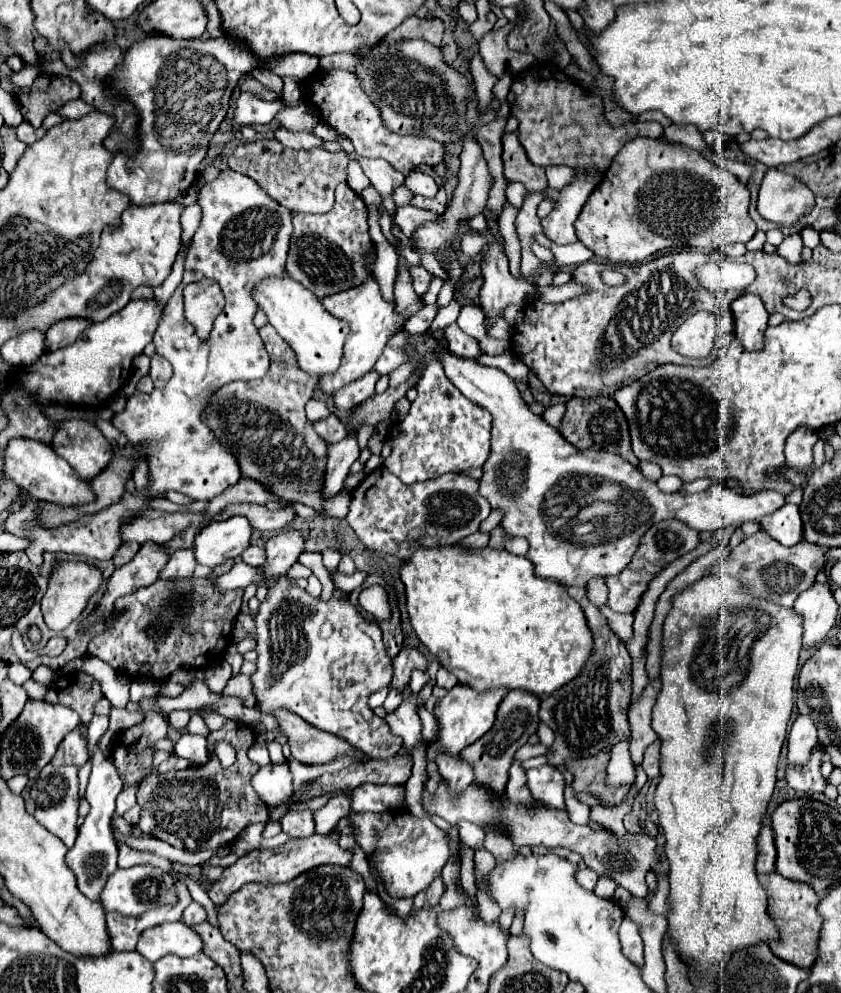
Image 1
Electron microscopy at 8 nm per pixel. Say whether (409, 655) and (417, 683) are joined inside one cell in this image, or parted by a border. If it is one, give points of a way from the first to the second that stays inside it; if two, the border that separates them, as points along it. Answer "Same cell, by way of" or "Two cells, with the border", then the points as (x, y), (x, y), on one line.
Two cells, with the border (409, 685), (411, 674), (414, 673), (416, 669), (427, 669)

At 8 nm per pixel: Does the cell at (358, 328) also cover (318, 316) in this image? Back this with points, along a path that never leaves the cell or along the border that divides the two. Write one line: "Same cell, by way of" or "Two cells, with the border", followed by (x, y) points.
Two cells, with the border (324, 375), (332, 374), (339, 369), (349, 325), (344, 320), (335, 318), (330, 312), (327, 312), (327, 309), (323, 308), (320, 299)

